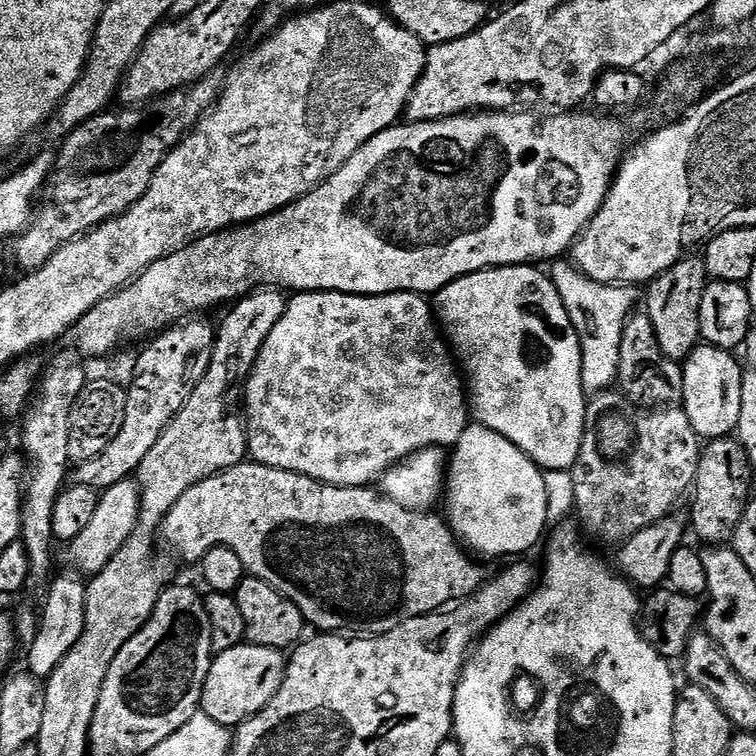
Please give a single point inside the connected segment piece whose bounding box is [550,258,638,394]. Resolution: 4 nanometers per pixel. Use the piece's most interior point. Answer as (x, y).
(599, 311)

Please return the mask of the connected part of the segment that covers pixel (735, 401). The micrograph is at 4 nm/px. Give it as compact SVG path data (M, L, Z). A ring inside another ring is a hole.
M701 343L683 361L684 398L682 407L690 418L690 426L705 441L720 440L732 436L738 426L738 414L742 410L742 378L745 369L726 348L715 348L712 344Z

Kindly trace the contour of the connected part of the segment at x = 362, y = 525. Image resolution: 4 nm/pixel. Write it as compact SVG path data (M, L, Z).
M245 462L234 466L225 472L214 474L186 490L182 498L172 507L170 514L167 515L162 529L162 540L174 548L185 560L192 566L199 565L201 558L210 550L217 546L226 546L242 558L242 566L245 573L250 576L262 578L262 582L270 582L274 590L278 590L298 610L302 610L305 621L312 624L313 629L319 630L324 634L379 634L394 630L402 622L406 622L415 616L428 616L432 612L439 612L455 605L457 602L466 600L473 596L480 589L480 585L485 583L484 568L480 564L475 564L471 560L473 557L462 547L459 540L456 539L455 532L452 531L447 519L443 515L432 516L431 511L412 512L406 506L391 500L389 496L381 494L371 487L363 488L337 488L334 484L321 484L318 480L311 480L308 476L303 476L290 470L278 470L270 466L262 466L255 462Z

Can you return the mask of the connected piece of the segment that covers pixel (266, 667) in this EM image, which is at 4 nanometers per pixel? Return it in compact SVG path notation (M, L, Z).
M245 642L230 650L215 653L210 666L210 674L206 674L206 686L202 690L200 699L200 711L214 718L214 722L226 725L229 730L235 729L243 720L249 720L251 716L263 710L270 702L270 698L278 694L287 669L288 656L279 648L267 648Z

